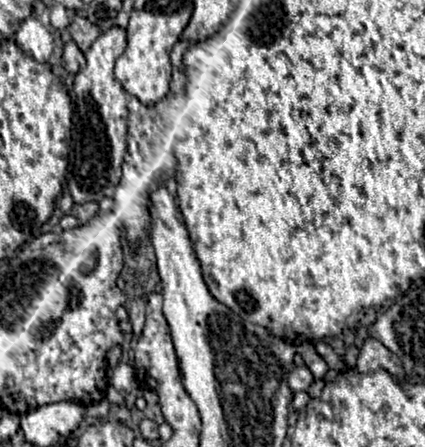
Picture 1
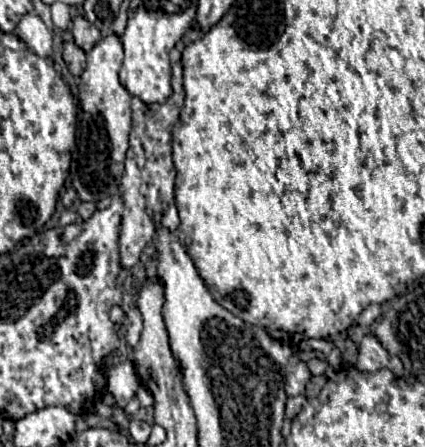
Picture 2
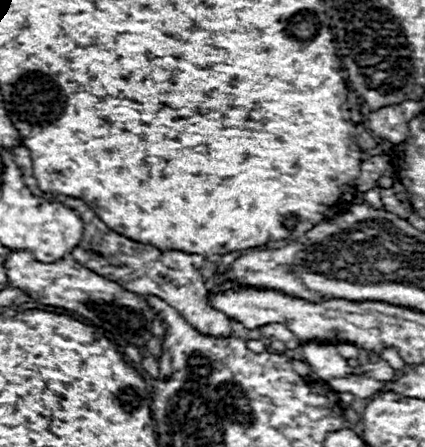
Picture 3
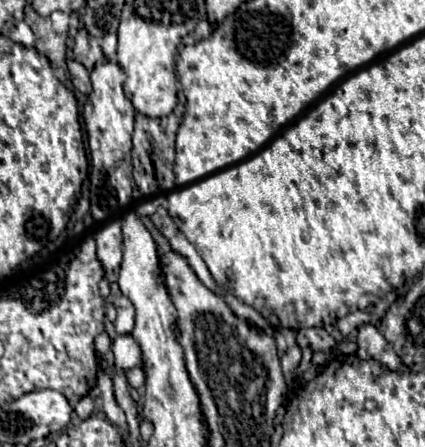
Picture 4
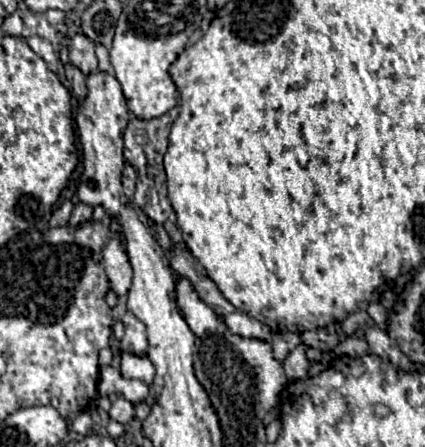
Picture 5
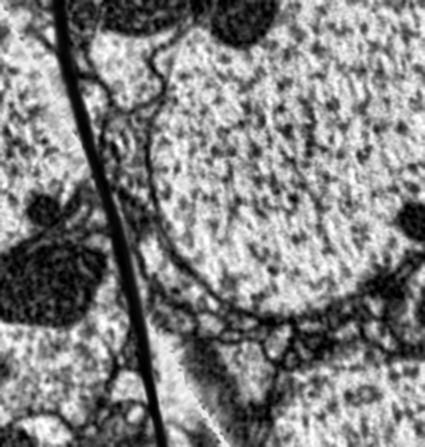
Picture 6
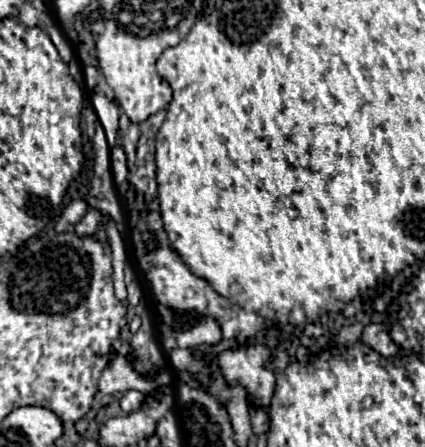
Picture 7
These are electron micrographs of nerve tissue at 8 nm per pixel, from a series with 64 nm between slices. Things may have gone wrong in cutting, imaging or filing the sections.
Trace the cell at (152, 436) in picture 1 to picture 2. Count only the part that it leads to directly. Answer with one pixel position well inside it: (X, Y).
(139, 431)

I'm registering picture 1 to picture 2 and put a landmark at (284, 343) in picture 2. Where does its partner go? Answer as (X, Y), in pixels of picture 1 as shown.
(287, 340)

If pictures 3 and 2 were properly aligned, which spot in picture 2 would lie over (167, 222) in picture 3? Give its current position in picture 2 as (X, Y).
(196, 178)

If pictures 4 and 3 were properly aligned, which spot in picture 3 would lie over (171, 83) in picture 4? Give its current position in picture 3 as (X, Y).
(58, 207)

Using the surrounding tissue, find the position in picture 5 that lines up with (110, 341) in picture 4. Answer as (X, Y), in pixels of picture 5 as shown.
(117, 357)

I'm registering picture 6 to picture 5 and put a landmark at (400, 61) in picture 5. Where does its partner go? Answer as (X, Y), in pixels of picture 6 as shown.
(389, 61)

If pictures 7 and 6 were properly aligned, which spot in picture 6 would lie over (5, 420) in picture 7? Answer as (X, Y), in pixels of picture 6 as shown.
(7, 427)

